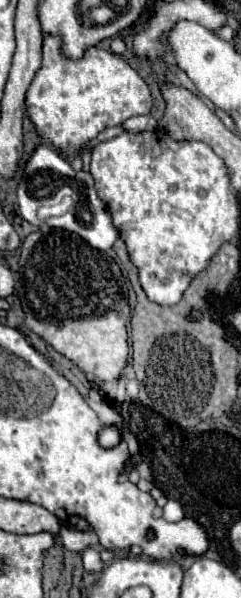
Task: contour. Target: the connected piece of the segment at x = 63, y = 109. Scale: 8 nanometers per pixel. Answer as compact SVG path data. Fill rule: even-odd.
M58 33L42 35L42 65L26 91L26 115L36 133L62 155L78 155L100 131L122 125L134 115L146 115L150 107L148 85L116 53L88 47L80 59L70 59L62 51Z

